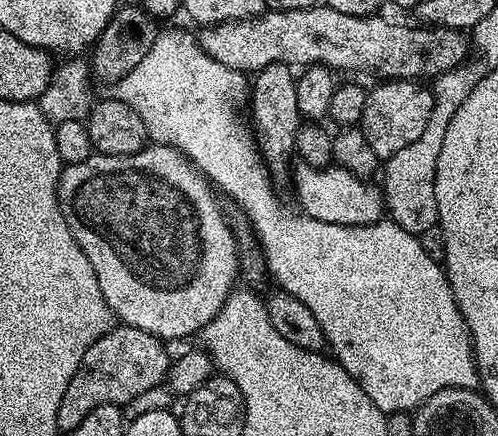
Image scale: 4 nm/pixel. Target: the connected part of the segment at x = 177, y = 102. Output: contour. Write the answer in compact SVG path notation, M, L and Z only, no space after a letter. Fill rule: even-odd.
M173 27L170 31L165 31L165 29L158 30L154 44L151 45L151 49L147 50L147 55L125 77L119 77L118 80L108 84L107 95L108 98L115 101L123 101L123 105L131 105L131 109L135 109L135 113L139 113L139 117L143 117L148 138L154 144L172 144L181 154L187 156L190 163L206 179L212 181L218 188L221 186L237 202L236 206L245 212L245 216L249 218L253 228L253 234L257 237L259 250L265 261L267 275L270 275L278 283L276 286L280 290L287 292L288 295L295 297L299 301L303 301L303 305L307 305L307 309L311 309L311 313L315 313L315 321L319 321L319 329L323 329L328 350L333 350L330 351L332 358L336 359L340 363L341 368L359 384L363 389L363 393L367 393L367 397L371 397L371 401L380 411L386 413L413 413L416 412L421 404L427 401L427 397L435 397L435 393L439 393L443 389L451 389L452 387L473 389L478 386L479 376L477 374L477 359L473 355L473 339L469 336L465 319L461 315L459 305L453 296L449 277L445 274L444 266L438 260L436 263L433 260L436 258L427 249L423 249L418 236L407 233L407 229L403 229L398 223L392 221L355 225L354 227L351 225L331 225L327 221L315 221L309 218L308 215L298 213L296 210L294 210L295 212L288 211L277 200L277 195L273 192L275 187L271 182L271 176L255 146L254 140L251 138L250 132L248 130L245 132L241 128L240 121L233 116L233 106L236 103L244 104L247 99L246 72L236 71L219 61L215 61L201 48L198 36L194 32L192 35L191 32L184 31L181 27Z

